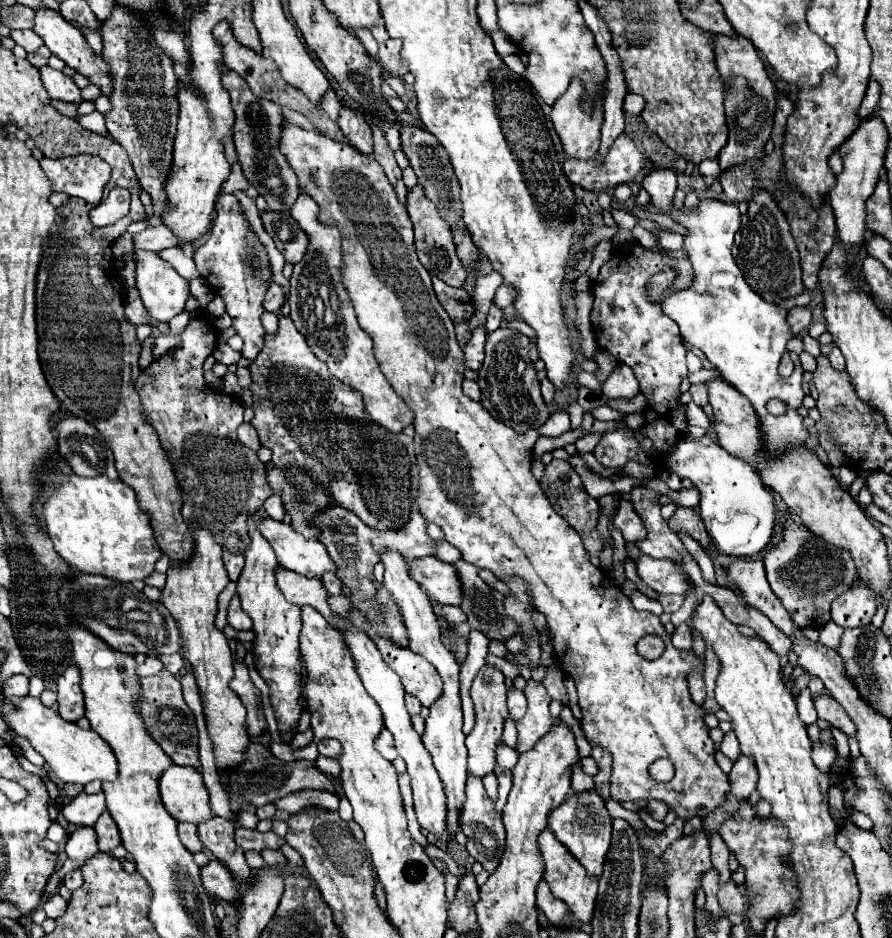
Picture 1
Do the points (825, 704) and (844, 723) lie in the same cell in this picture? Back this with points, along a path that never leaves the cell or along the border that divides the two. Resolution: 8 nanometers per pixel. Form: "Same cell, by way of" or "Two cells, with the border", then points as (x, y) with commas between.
Same cell, by way of (834, 714)

